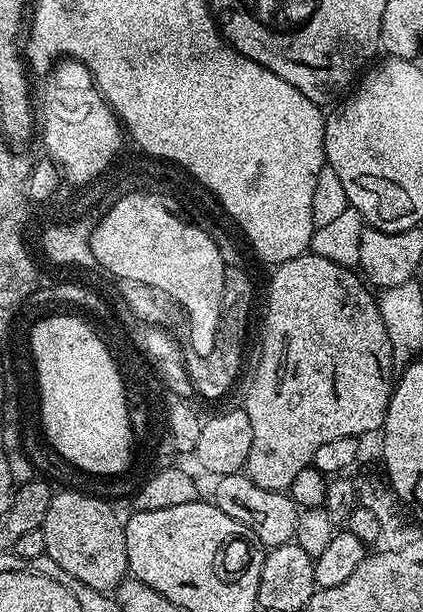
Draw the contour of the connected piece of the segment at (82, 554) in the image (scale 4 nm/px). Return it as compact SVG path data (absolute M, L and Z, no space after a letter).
M78 491L55 492L41 531L46 540L45 554L95 591L113 592L129 572L123 520L98 497Z

